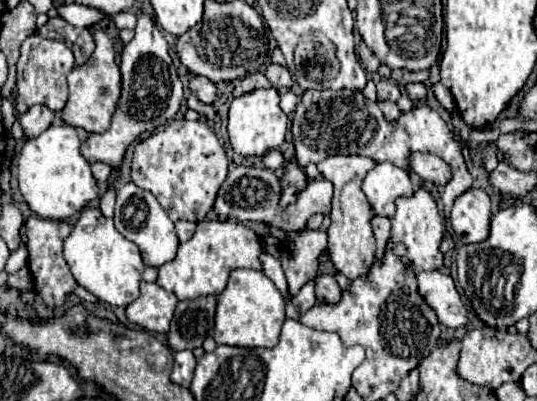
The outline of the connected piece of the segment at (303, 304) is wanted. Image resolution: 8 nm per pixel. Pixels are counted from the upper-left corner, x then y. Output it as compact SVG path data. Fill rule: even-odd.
M311 279L309 283L305 283L299 293L293 297L293 303L297 307L297 311L307 311L309 307L315 305L315 279Z

